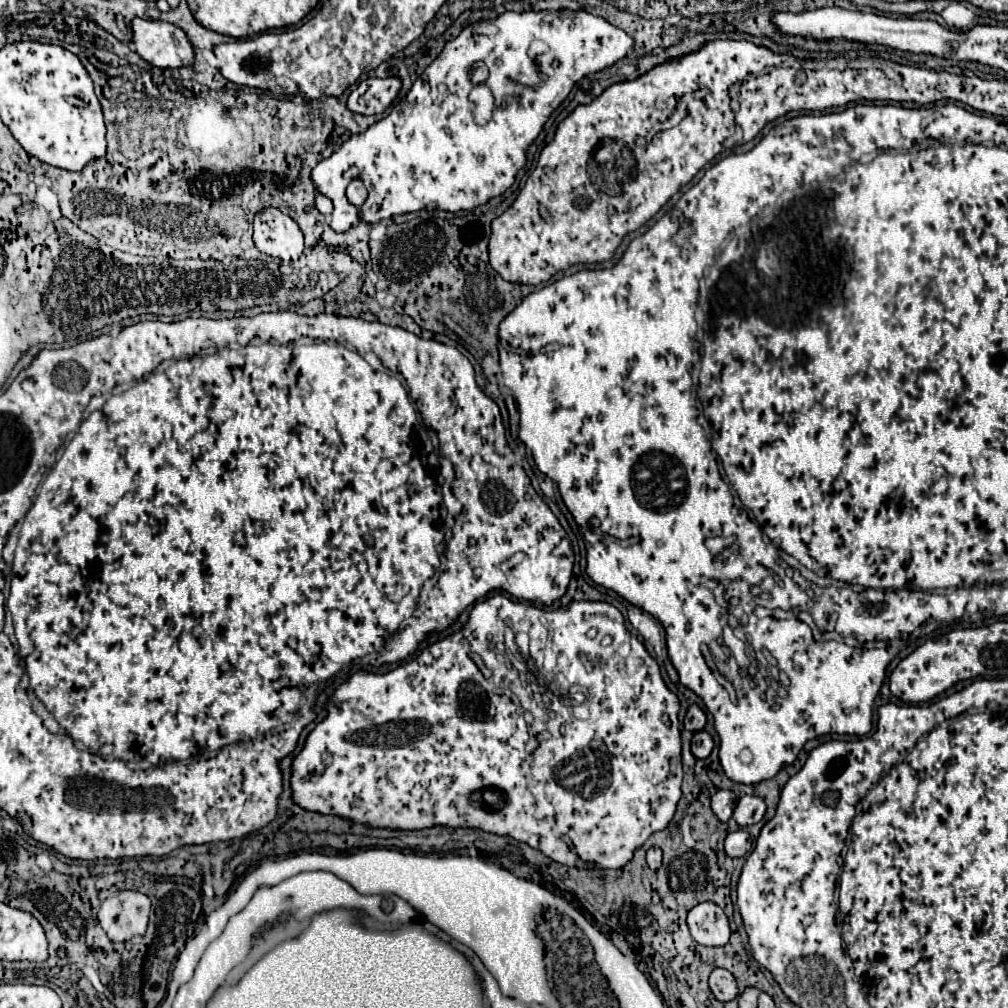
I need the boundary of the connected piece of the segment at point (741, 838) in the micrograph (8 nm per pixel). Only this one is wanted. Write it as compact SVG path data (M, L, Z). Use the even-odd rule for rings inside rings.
M739 829L735 833L729 833L725 839L725 853L729 857L743 857L751 851L751 837L747 831Z

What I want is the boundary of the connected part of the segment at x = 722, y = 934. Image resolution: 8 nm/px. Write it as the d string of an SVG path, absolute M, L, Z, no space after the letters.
M699 903L689 911L687 925L691 929L691 937L705 947L723 947L729 943L731 929L727 915L715 903Z

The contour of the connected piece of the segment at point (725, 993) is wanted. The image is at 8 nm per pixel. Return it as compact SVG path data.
M715 969L709 977L709 987L713 991L713 995L717 997L717 1001L721 1003L727 1003L727 1001L733 1001L737 999L739 991L737 991L737 983L735 983L735 977L725 971L725 969Z

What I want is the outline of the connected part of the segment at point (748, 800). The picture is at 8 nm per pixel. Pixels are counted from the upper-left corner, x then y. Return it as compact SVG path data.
M743 795L735 807L733 819L741 827L747 827L747 825L759 823L763 819L763 815L765 815L765 801L755 795Z

